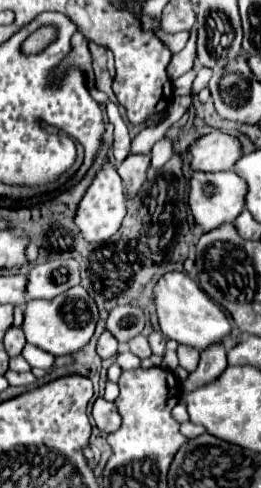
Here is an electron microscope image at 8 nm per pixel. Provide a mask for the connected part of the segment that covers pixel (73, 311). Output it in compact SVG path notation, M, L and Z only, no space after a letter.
M76 285L70 291L46 301L46 299L36 299L36 301L28 301L26 309L24 309L24 323L22 323L22 331L26 335L26 341L40 347L46 353L52 355L70 355L78 349L82 349L96 327L98 321L98 309L94 299L90 299L90 295L86 293L84 287Z

